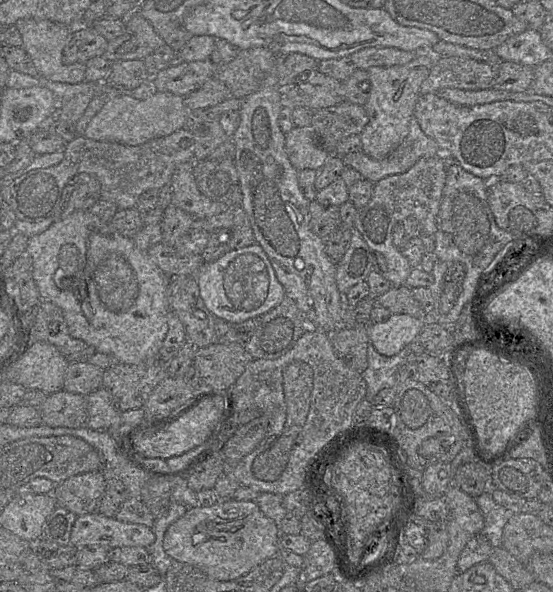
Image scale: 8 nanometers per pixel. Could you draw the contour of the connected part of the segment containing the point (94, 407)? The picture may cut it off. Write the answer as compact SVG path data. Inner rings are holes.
M103 387L86 396L88 419L86 426L99 431L108 431L120 411L112 394Z

